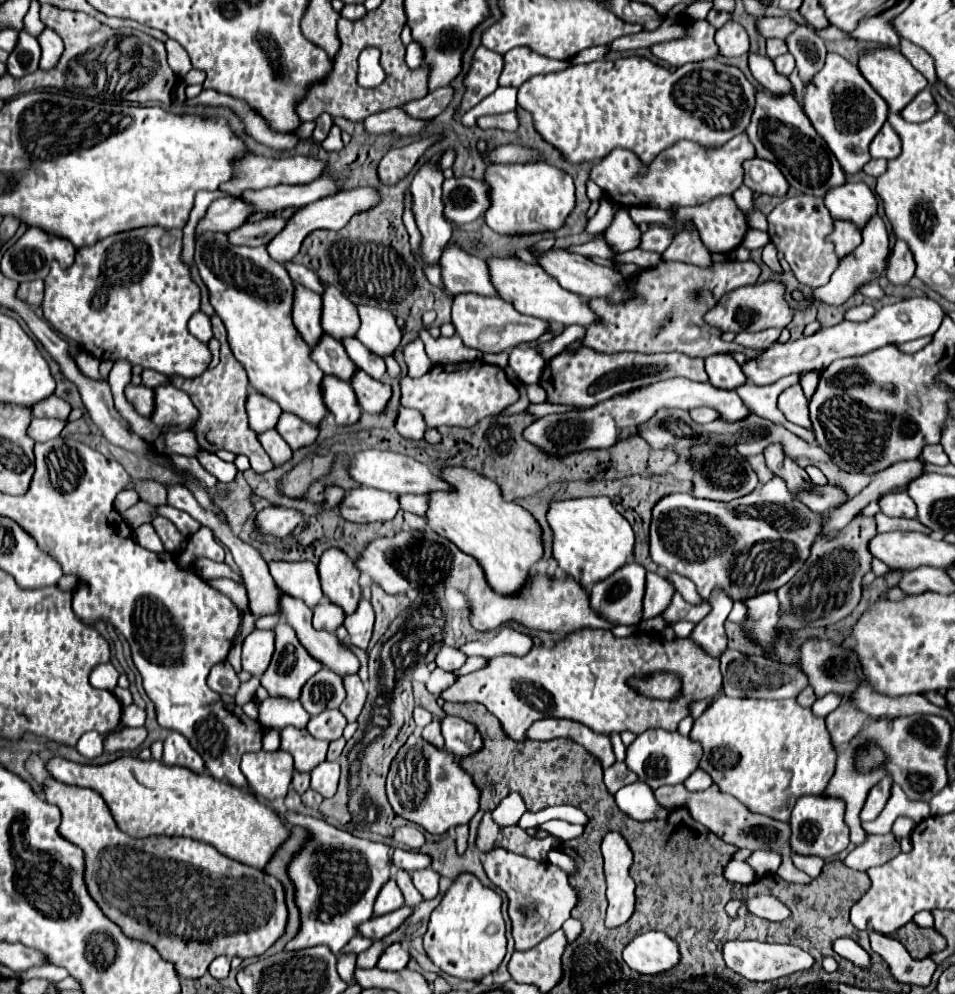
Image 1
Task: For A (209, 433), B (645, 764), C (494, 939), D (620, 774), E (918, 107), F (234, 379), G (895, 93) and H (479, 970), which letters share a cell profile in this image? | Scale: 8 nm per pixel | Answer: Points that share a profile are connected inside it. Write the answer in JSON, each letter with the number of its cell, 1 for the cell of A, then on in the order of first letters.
{"A":1,"B":2,"C":3,"D":4,"E":5,"F":1,"G":6,"H":3}

